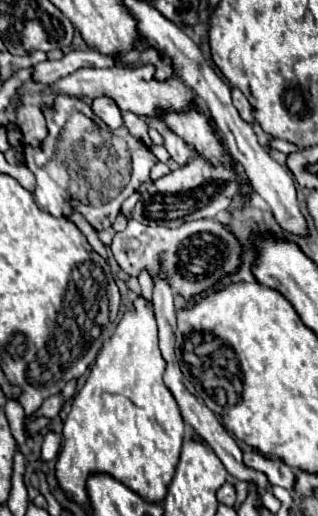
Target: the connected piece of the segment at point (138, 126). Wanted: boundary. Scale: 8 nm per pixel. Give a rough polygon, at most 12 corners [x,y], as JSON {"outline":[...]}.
{"outline":[[123,111],[125,127],[137,141],[151,145],[147,123],[131,111]]}

